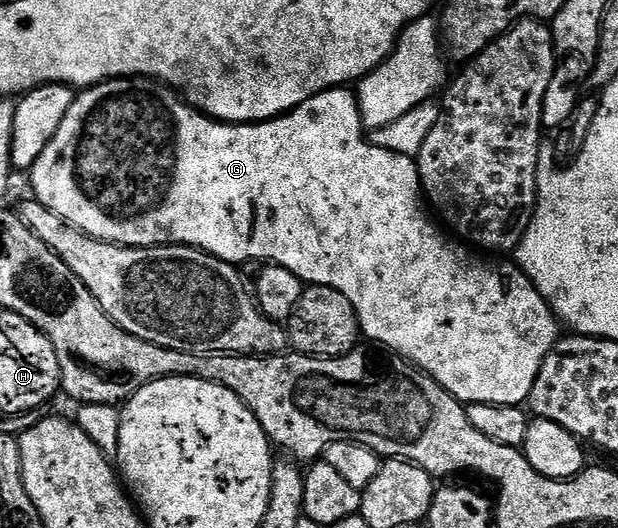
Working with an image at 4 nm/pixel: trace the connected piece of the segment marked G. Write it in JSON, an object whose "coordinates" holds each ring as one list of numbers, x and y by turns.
{"coordinates":[[119,76,116,80,105,80,103,84,81,89,75,95,72,110,68,110,64,122,60,122,56,138,52,138,52,142,48,142,48,147,44,149,44,154,36,158,28,176,31,186,34,187,33,199,48,206,52,214,60,214,64,222,76,226,84,234,97,240,109,244,123,244,129,248,161,248,163,244,186,244,189,248,199,248,235,266,243,266,242,264,249,260,278,264,292,270,292,274,296,274,303,285,319,284,340,290,340,294,344,294,344,298,352,302,358,315,361,335,370,339,367,341,394,352,397,356,403,356,415,368,434,379,443,390,461,400,463,405,525,405,529,401,536,374,540,374,542,360,560,339,558,317,546,304,546,299,534,289,534,283,522,273,517,263,510,261,509,264,506,261,509,259,487,258,482,254,470,256,469,247,458,248,457,239,449,240,430,221,431,213,424,203,415,157,401,156,370,143,362,127,362,111,358,109,358,97,346,86,329,88,327,92,316,94,300,107,292,109,284,116,276,116,273,120,263,120,257,124,223,124,221,120,214,120,199,112,189,100,161,80,152,80,148,76]]}

